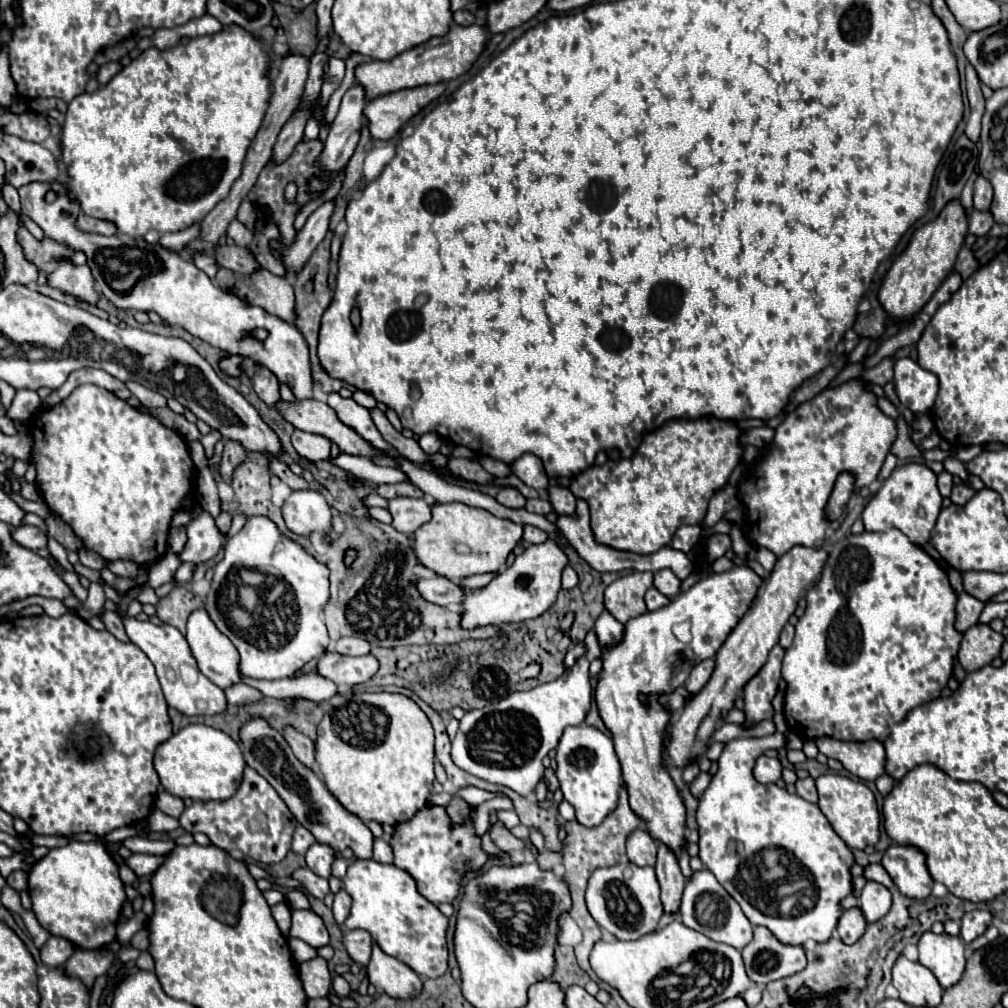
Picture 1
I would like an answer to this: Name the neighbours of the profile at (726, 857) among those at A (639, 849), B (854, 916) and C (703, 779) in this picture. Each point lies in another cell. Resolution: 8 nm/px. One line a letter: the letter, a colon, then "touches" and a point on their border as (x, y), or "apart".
A: apart
B: touches (838, 920)
C: touches (706, 788)

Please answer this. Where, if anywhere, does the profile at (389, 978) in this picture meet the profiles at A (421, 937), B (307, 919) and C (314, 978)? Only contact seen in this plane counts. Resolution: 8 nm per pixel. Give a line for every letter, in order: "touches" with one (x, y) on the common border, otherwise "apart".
A: touches (397, 959)
B: apart
C: apart

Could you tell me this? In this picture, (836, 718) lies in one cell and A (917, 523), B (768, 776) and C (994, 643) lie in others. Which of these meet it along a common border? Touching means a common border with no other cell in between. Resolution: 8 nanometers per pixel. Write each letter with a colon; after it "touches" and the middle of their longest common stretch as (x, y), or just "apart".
A: touches (900, 531)
B: apart
C: touches (959, 645)

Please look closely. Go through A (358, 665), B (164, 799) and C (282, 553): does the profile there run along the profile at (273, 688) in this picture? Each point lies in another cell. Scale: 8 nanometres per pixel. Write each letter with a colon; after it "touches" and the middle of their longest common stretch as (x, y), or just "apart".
A: touches (327, 678)
B: apart
C: touches (264, 678)

